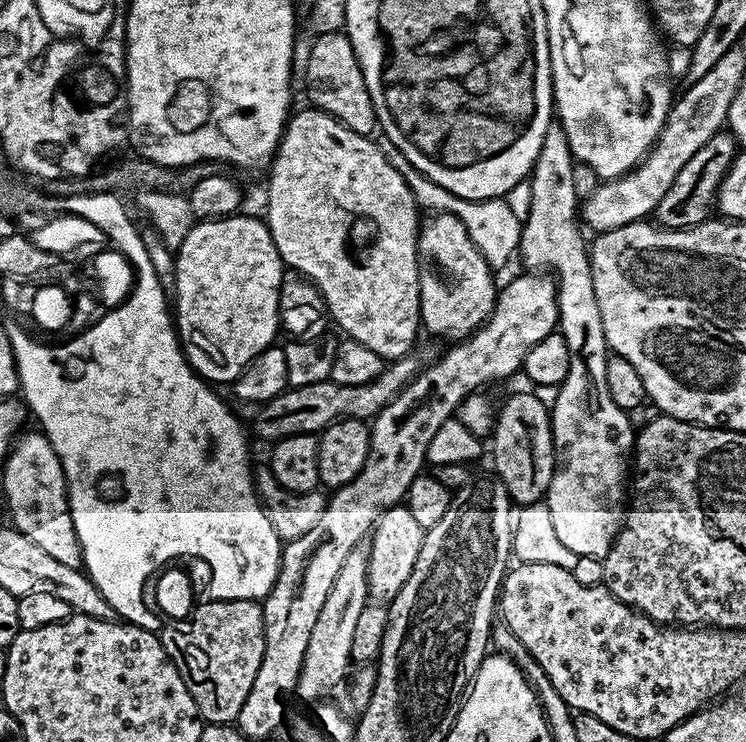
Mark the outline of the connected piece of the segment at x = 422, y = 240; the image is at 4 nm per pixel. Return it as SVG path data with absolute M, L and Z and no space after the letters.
M448 212L428 214L421 219L416 238L416 260L420 264L420 323L423 331L433 332L447 342L468 339L477 328L486 323L496 305L498 283L492 277L492 265L486 262L478 246L474 246L464 223Z

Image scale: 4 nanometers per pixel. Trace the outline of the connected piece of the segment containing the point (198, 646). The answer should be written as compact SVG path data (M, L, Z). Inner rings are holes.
M205 599L197 603L187 621L188 640L180 640L170 655L178 674L182 674L182 682L186 682L186 690L190 690L190 698L194 698L200 719L208 724L231 725L239 721L242 702L246 702L246 694L250 694L250 686L254 686L254 678L258 674L258 666L262 666L264 653L264 609L255 600L213 600Z

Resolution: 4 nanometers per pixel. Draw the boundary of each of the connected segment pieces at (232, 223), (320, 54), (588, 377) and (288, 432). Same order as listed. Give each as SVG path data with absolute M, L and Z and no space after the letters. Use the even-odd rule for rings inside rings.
M233 214L231 216L222 216L219 220L200 220L193 223L191 230L186 235L186 240L182 242L179 249L174 252L176 257L176 287L174 289L174 323L177 333L180 337L181 345L184 349L184 357L188 359L197 376L209 381L215 382L217 385L227 385L229 382L236 380L238 374L242 374L242 370L249 362L258 354L262 354L262 350L273 347L272 340L278 333L280 328L280 283L286 271L286 265L280 259L278 250L274 246L274 238L270 234L267 223L263 219L255 220L252 216L244 216L245 214Z
M347 31L322 33L313 40L312 49L308 52L308 65L304 68L307 103L334 117L339 124L345 124L354 130L354 134L371 137L372 131L375 133L378 128L374 102L370 98L370 90L366 90L366 78L362 78L360 63Z
M559 122L550 123L546 130L546 138L542 138L542 150L538 150L538 158L530 173L530 210L520 230L518 256L519 259L524 259L524 264L528 267L525 269L547 270L554 274L560 311L558 331L563 336L570 354L568 373L564 383L559 385L560 393L556 405L550 410L552 446L556 450L556 469L546 497L550 518L554 522L554 531L558 533L559 540L570 550L574 550L576 556L603 558L622 527L626 477L630 472L630 457L634 452L634 429L628 420L628 412L619 408L614 398L610 398L610 390L606 386L606 366L610 349L604 337L598 298L594 298L590 252L586 247L586 240L584 244L584 236L580 233L581 225L578 223L578 197L574 190L575 169L576 164L564 127Z
M409 354L391 361L378 378L362 386L342 386L329 378L306 386L289 387L273 400L259 405L257 412L260 413L257 414L251 431L256 431L267 442L275 442L287 436L319 434L336 420L371 421L420 371L421 361L416 361L414 357L415 355Z

